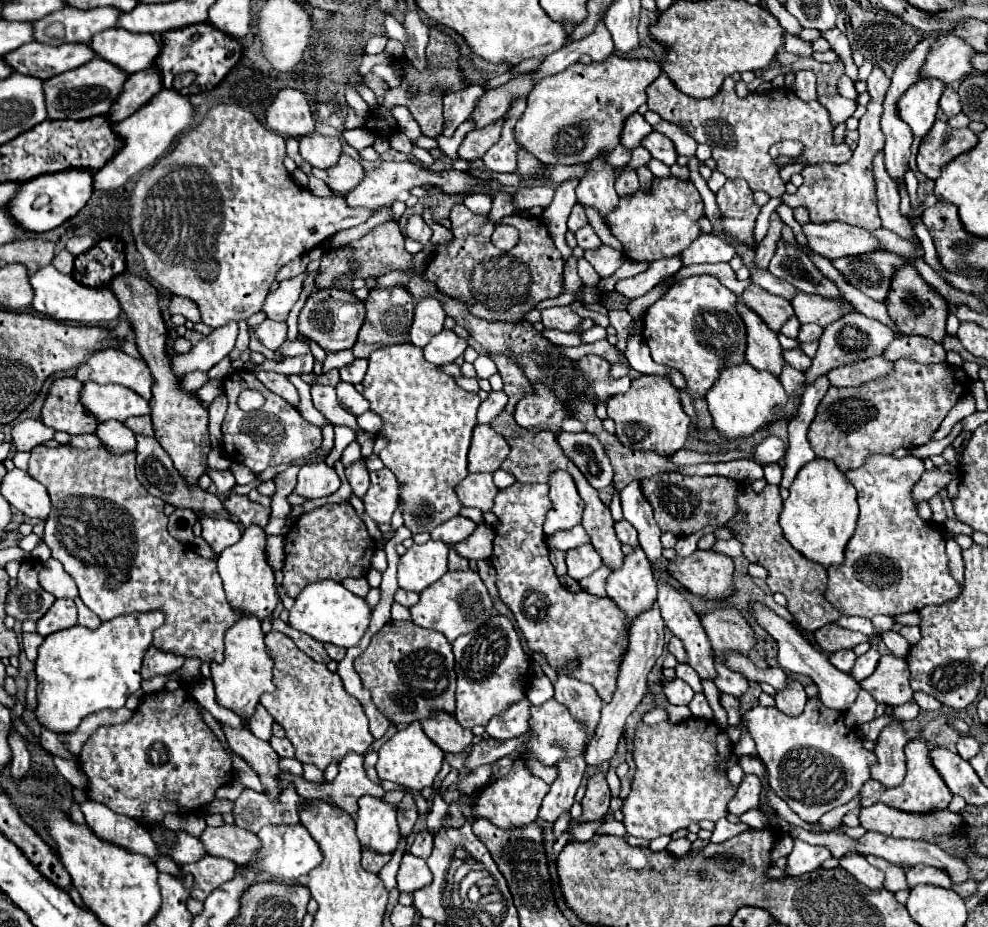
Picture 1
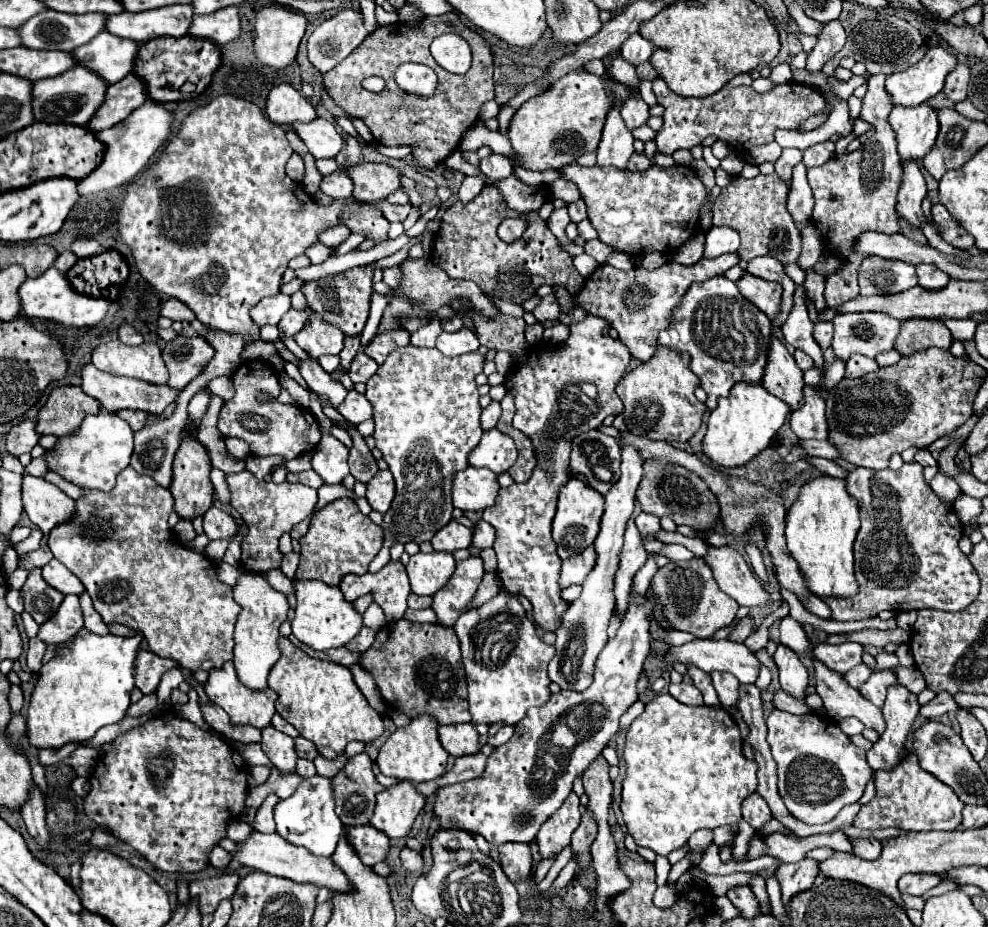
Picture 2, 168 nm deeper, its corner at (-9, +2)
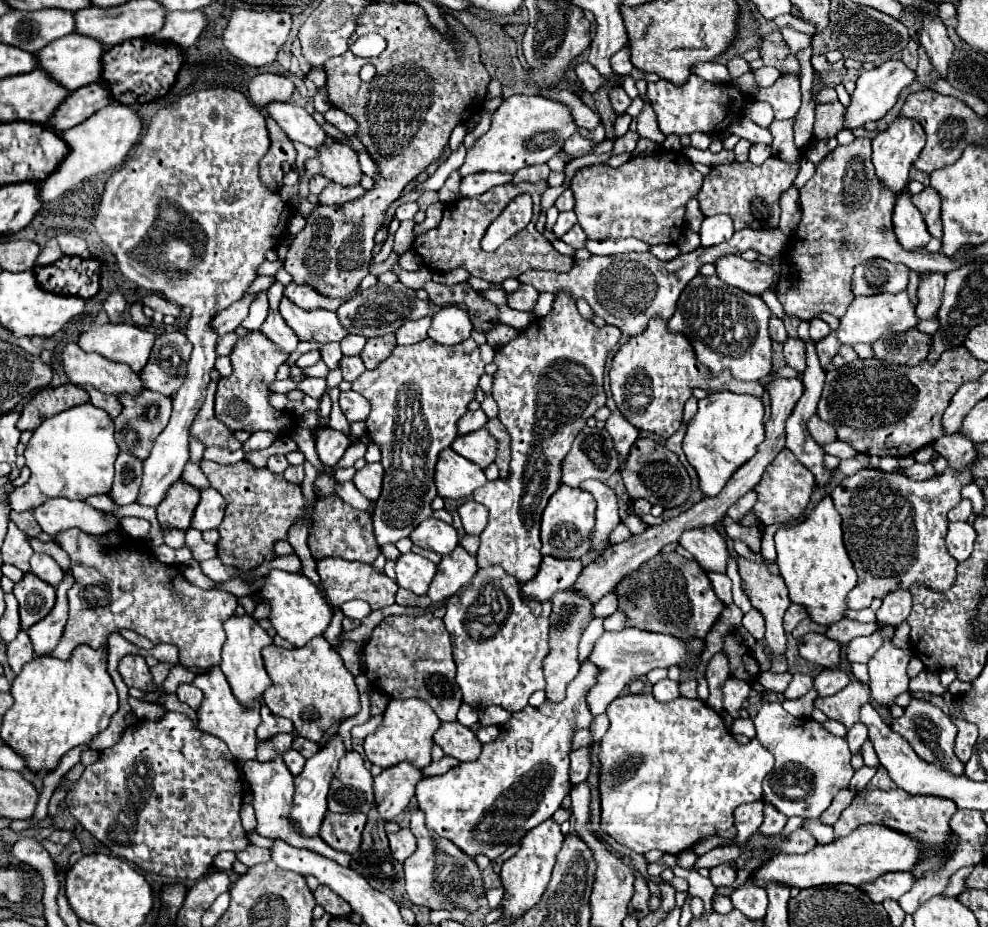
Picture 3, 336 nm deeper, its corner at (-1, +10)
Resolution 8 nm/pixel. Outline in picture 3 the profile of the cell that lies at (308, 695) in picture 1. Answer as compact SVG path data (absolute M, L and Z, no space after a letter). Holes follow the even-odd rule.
M316 637L300 649L270 645L262 651L262 657L272 679L272 687L264 691L264 703L274 715L290 719L298 735L318 743L326 729L360 711L360 693L354 675L344 667L342 657L324 637Z

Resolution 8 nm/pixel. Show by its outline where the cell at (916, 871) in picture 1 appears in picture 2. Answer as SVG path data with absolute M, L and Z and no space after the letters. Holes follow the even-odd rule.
M906 875L898 881L898 889L900 893L906 893L906 895L924 895L938 883L940 883L938 875Z

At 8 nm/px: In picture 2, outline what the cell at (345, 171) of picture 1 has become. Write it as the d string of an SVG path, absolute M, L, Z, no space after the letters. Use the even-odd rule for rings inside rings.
M338 169L322 179L320 191L330 195L332 199L346 199L352 195L352 181L346 177L344 169Z

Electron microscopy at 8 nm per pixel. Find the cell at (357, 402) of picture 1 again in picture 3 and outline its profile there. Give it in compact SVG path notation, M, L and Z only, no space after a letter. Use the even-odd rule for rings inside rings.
M342 391L340 393L340 409L342 413L346 415L346 419L352 423L352 421L360 421L360 419L366 419L368 413L370 413L370 401L366 401L366 397L362 397L360 393L356 391Z

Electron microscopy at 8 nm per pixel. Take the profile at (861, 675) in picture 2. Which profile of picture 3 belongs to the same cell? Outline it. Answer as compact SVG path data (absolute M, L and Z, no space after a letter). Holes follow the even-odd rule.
M822 669L814 679L814 687L818 689L820 697L834 695L842 691L848 683L850 683L850 673L844 669Z

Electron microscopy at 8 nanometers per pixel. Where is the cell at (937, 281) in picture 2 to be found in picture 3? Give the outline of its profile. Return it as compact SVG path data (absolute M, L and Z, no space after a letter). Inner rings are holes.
M920 273L918 275L918 307L916 315L920 319L934 319L938 307L940 307L940 297L944 289L944 273Z

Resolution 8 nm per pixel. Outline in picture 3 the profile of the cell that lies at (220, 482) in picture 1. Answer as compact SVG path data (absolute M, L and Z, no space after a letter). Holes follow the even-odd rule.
M216 383L208 385L208 395L206 401L202 405L202 409L198 411L190 435L198 441L202 441L206 447L220 447L220 449L228 449L228 451L236 451L242 447L240 441L234 439L232 431L216 419L214 415L214 395L216 395Z

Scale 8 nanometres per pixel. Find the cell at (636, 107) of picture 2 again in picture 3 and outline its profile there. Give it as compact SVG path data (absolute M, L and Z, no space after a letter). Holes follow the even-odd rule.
M616 87L616 89L612 91L610 101L612 101L612 107L614 107L614 111L616 111L618 115L626 113L626 109L628 109L630 103L632 103L632 99L626 95L626 91L624 91L622 87Z

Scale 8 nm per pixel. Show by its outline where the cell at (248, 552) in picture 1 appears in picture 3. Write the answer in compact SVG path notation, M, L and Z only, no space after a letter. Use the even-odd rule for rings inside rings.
M244 613L244 615L234 615L224 623L224 631L226 631L226 643L222 647L222 663L220 669L226 675L236 699L240 699L240 703L250 705L254 699L262 697L262 693L272 685L268 673L264 671L264 663L262 663L262 649L272 645L272 637L266 633L266 629L262 629L258 625L258 621Z

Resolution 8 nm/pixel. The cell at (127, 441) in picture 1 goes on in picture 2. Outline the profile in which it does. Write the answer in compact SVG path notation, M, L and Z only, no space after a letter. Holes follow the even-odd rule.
M100 411L96 415L84 417L84 421L74 433L58 437L54 451L44 453L44 459L48 471L58 473L62 479L84 489L98 489L108 493L116 485L116 475L130 465L132 449L134 443L130 425L126 425L126 421L122 421L116 413Z

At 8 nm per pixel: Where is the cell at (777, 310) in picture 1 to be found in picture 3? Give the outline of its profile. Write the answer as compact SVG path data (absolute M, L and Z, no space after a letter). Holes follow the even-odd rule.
M726 255L716 261L718 277L750 295L762 295L770 285L774 271L760 261L746 261L740 255Z

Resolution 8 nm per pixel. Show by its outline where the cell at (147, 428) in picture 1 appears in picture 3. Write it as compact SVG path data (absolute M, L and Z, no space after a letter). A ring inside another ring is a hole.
M82 385L82 389L86 389L90 393L90 403L104 409L104 411L108 411L108 415L112 419L118 417L118 413L122 411L122 403L114 395L104 395L104 393L100 393L98 389L94 389L90 385Z

